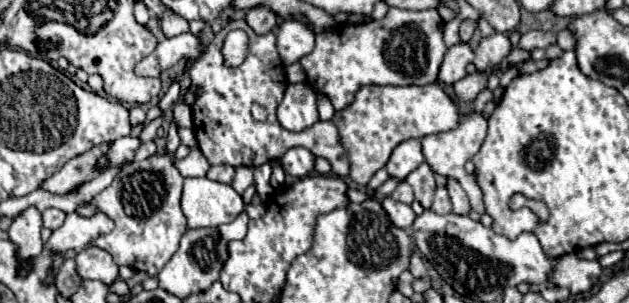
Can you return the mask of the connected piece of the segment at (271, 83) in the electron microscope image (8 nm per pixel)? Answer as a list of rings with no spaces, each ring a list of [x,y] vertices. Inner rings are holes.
[[[234,20],[226,24],[210,42],[206,54],[202,54],[202,58],[192,66],[190,78],[192,78],[192,88],[196,94],[196,100],[192,104],[192,116],[194,116],[192,130],[196,134],[202,154],[208,158],[212,166],[214,164],[262,166],[266,162],[280,160],[290,148],[302,146],[302,148],[308,148],[314,156],[326,158],[332,166],[334,176],[338,178],[348,176],[350,164],[348,164],[346,152],[342,150],[342,144],[338,142],[338,130],[330,120],[328,122],[318,120],[312,128],[306,128],[302,132],[290,132],[278,124],[276,108],[284,96],[288,82],[284,76],[284,64],[276,50],[274,32],[260,36],[244,20]],[[232,30],[244,30],[250,38],[248,56],[236,68],[226,66],[224,54],[222,54],[224,38]],[[254,104],[266,108],[264,120],[256,120],[252,116]]]

